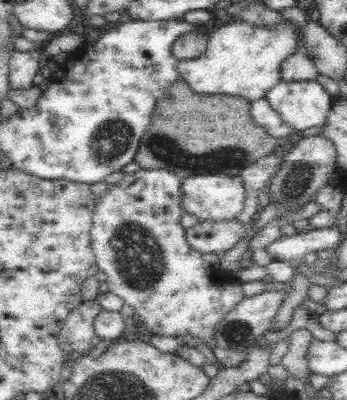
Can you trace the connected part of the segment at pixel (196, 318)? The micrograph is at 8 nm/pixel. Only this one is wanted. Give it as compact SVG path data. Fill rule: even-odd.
M139 168L139 170L134 172L129 172L124 176L123 179L119 180L114 185L110 185L107 191L105 191L101 196L96 197L96 204L93 213L93 227L90 231L91 244L93 245L93 254L96 258L96 264L99 266L99 270L107 276L106 283L109 288L109 293L117 295L125 304L131 305L135 309L136 317L144 321L144 323L149 327L154 335L167 335L175 337L176 335L193 335L197 337L201 343L205 346L209 346L211 352L209 357L213 362L221 362L224 368L230 366L237 366L244 361L245 354L241 352L231 352L230 350L225 350L219 348L216 343L214 343L214 333L216 332L216 325L243 299L246 295L243 292L242 284L235 275L227 277L223 270L215 268L213 264L205 263L203 261L202 253L192 249L189 246L188 241L185 236L185 229L180 225L179 220L184 213L183 203L180 203L181 192L180 183L183 179L179 179L179 175L175 173L169 173L169 171L163 171L163 169L152 169L149 171L148 168Z

